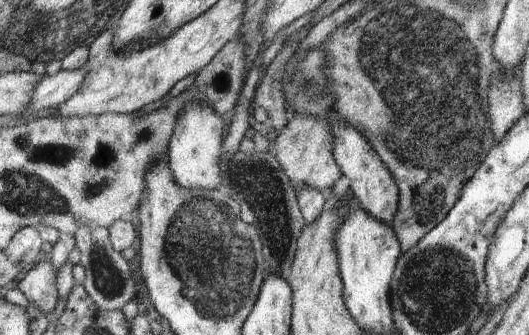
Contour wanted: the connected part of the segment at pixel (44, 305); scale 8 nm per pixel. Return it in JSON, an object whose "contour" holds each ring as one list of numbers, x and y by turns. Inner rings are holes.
{"contour":[[49,258,38,262,31,270,22,276,18,289,26,296,36,309,50,317,59,299,57,271,51,265]]}

